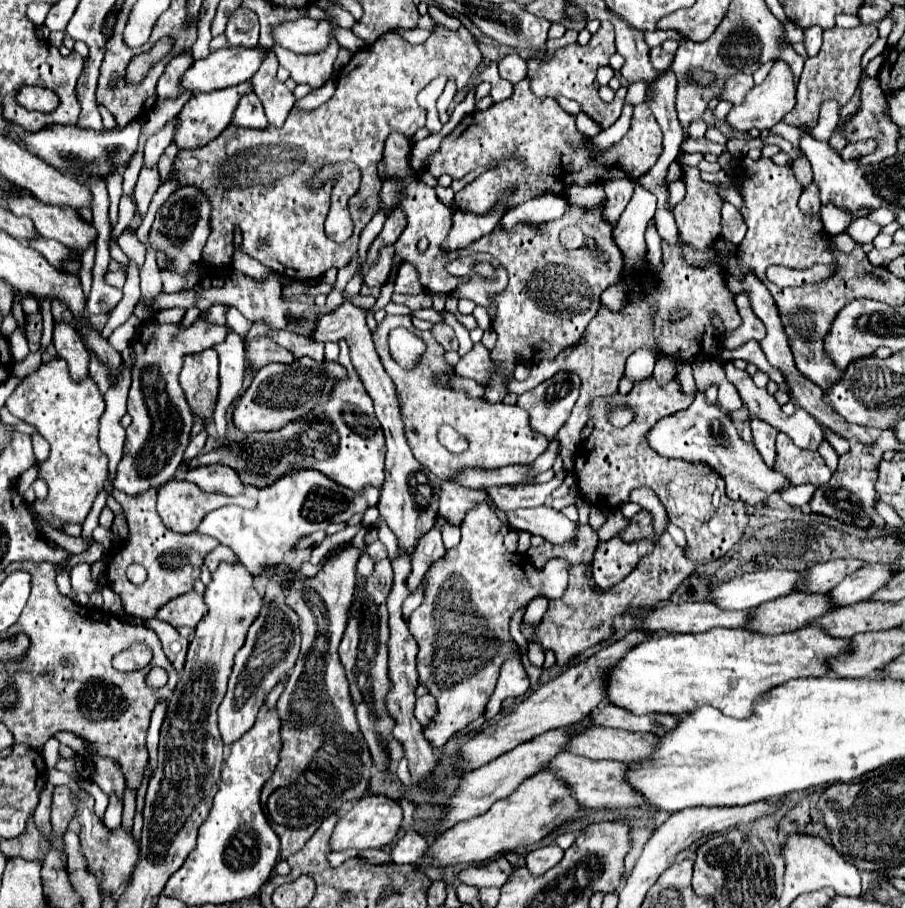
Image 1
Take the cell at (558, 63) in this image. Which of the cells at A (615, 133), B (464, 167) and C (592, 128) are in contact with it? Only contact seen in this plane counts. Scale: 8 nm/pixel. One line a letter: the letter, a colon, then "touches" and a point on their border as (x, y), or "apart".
A: touches (616, 119)
B: touches (535, 95)
C: touches (593, 118)

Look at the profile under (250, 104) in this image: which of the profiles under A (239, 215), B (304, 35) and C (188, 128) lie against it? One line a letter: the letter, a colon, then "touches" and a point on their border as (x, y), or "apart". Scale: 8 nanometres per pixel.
A: touches (250, 127)
B: apart
C: touches (237, 104)

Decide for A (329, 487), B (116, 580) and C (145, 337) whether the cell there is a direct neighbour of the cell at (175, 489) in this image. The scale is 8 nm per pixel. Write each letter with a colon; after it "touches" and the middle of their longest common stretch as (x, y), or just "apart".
A: touches (229, 504)
B: touches (164, 523)
C: touches (164, 484)

